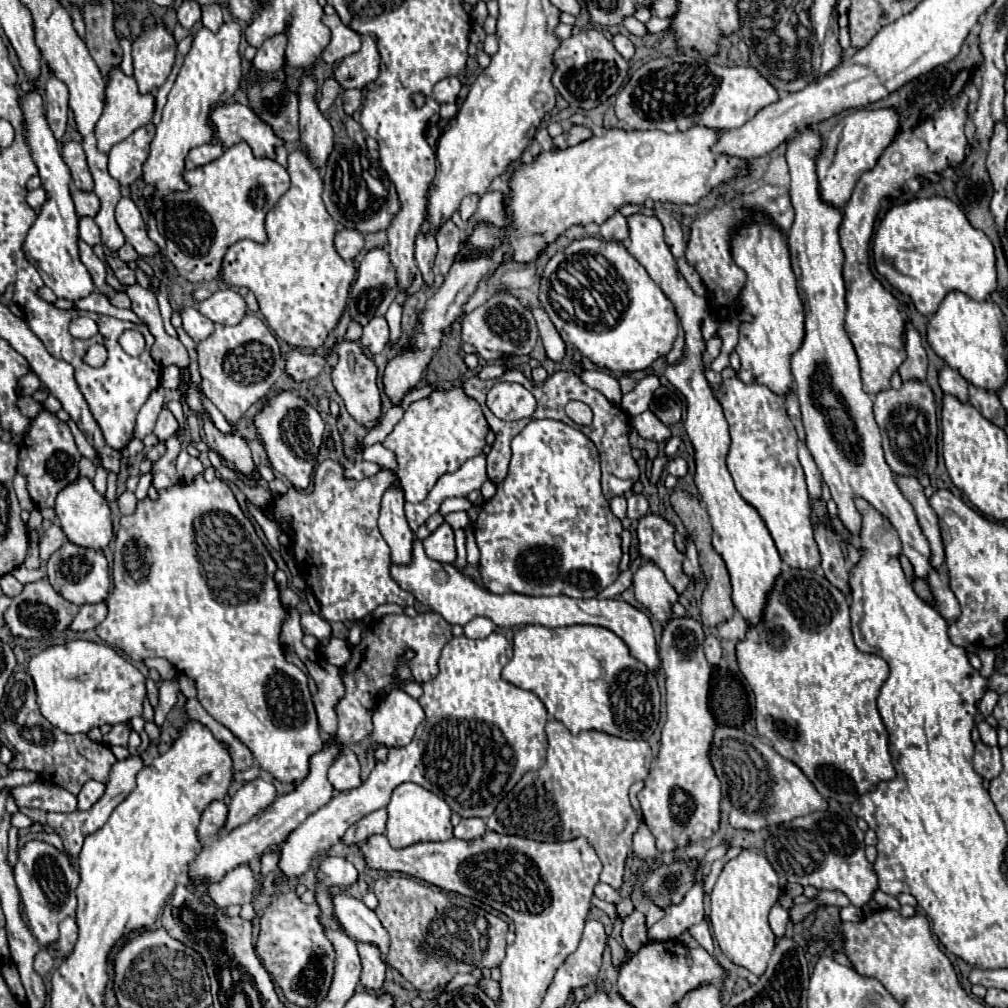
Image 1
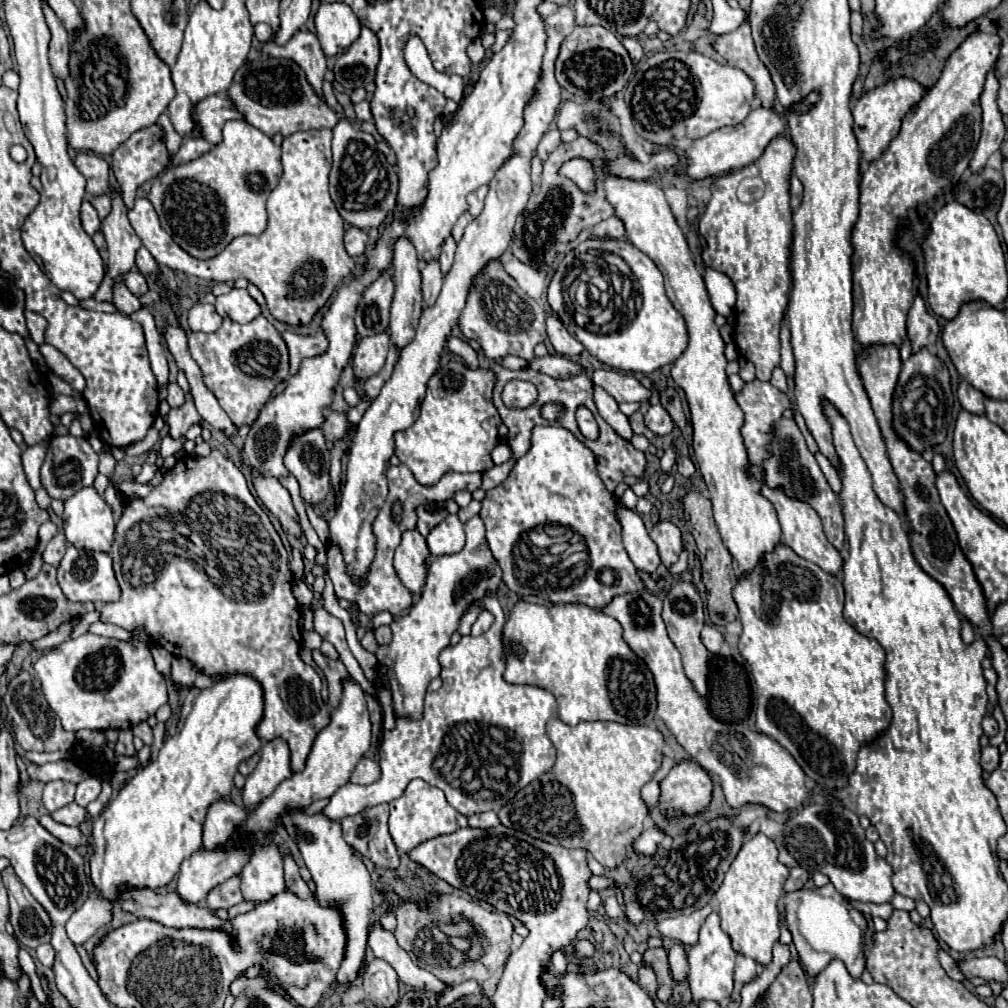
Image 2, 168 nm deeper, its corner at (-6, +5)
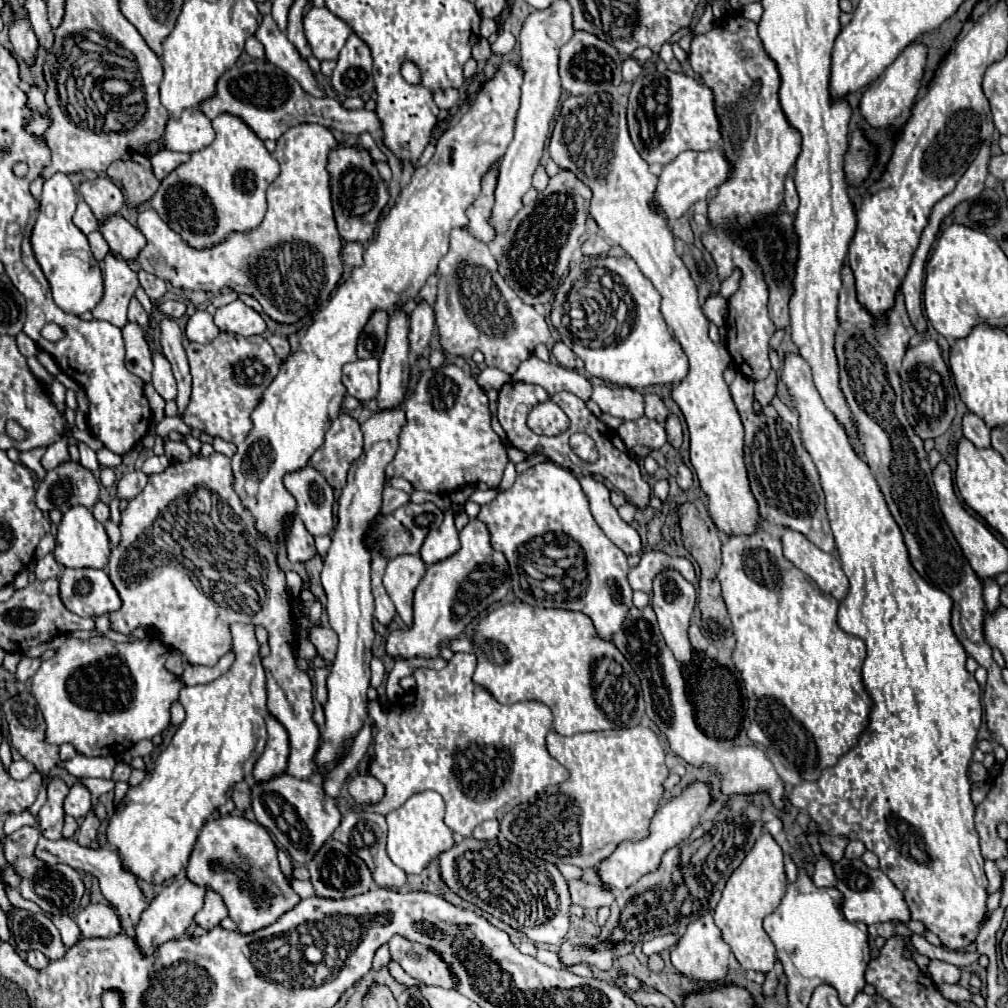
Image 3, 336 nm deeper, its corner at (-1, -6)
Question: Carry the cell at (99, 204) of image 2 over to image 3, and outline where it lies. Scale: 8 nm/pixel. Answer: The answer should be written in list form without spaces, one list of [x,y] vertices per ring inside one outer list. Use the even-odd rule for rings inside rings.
[[[121,216],[107,218],[99,230],[101,230],[103,238],[107,240],[109,248],[113,252],[119,252],[127,260],[137,258],[145,246],[145,236]]]

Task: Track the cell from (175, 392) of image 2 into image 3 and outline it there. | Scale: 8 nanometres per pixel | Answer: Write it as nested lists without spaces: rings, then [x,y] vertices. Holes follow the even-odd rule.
[[[153,352],[153,364],[155,364],[155,370],[153,370],[153,388],[165,400],[173,400],[177,396],[177,384],[175,384],[169,360],[161,352]]]

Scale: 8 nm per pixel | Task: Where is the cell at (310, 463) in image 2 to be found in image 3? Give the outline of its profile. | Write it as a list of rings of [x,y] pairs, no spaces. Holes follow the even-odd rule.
[[[311,466],[285,476],[285,488],[297,500],[297,516],[313,536],[333,530],[333,488]]]

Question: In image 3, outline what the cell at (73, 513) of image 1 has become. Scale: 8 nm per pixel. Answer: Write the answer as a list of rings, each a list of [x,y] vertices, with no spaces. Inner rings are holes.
[[[71,506],[59,524],[57,530],[57,546],[55,546],[55,560],[67,568],[105,568],[109,560],[109,538],[101,522],[97,522],[85,506]]]

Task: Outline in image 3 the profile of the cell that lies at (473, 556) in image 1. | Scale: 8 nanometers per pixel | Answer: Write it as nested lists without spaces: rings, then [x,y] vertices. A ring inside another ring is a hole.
[[[473,652],[453,654],[453,658],[441,670],[415,670],[415,690],[405,694],[393,708],[380,712],[378,701],[369,701],[368,715],[377,726],[377,736],[373,742],[375,758],[369,766],[369,772],[385,786],[387,792],[379,804],[357,804],[353,810],[387,814],[405,804],[413,794],[433,790],[445,800],[445,824],[463,838],[471,838],[475,826],[481,822],[493,818],[501,820],[517,804],[528,803],[542,794],[549,784],[561,784],[567,780],[567,768],[551,758],[545,746],[545,736],[553,726],[553,714],[549,706],[541,702],[515,702],[511,706],[499,704],[491,694],[485,692],[485,688],[473,684],[471,676],[475,672],[475,664],[477,660]]]

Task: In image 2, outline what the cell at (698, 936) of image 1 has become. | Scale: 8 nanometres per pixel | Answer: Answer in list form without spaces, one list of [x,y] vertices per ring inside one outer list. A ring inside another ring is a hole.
[[[712,911],[702,929],[698,945],[688,949],[688,961],[690,961],[690,991],[692,991],[692,1003],[698,1005],[700,1001],[726,1001],[732,995],[732,971],[734,971],[734,957],[736,951],[730,945],[730,937],[720,929],[720,917],[716,911]]]

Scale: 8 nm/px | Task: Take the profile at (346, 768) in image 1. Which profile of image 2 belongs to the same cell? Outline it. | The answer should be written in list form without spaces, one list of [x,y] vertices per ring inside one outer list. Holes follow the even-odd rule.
[[[362,757],[356,765],[356,769],[352,771],[352,777],[350,777],[350,783],[360,783],[360,785],[368,785],[368,783],[374,783],[376,779],[380,777],[380,767],[374,759],[368,759],[368,757]]]

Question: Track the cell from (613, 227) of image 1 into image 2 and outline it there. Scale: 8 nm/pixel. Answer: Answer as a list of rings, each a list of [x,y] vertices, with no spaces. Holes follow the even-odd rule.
[[[616,215],[600,221],[592,231],[594,231],[596,237],[606,237],[606,239],[624,239],[626,237],[624,223]]]

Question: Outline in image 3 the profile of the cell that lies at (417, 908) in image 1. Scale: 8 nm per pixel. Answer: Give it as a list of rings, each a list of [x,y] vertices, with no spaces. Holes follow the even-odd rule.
[[[393,936],[389,940],[389,952],[391,960],[397,962],[411,978],[431,986],[455,988],[455,978],[451,976],[449,966],[431,948],[409,942],[403,936]]]

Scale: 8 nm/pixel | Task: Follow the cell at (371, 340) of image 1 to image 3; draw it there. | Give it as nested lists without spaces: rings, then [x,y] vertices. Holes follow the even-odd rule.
[[[375,358],[355,360],[343,368],[343,384],[359,402],[369,402],[379,390],[379,362]]]

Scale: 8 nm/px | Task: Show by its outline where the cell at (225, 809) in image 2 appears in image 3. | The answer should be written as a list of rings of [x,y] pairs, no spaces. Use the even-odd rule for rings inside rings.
[[[221,816],[209,820],[199,832],[185,872],[193,884],[219,892],[239,934],[251,934],[259,928],[271,926],[283,916],[283,912],[289,912],[301,900],[279,868],[277,848],[267,830],[245,816]],[[245,874],[255,876],[245,878]],[[269,892],[273,892],[273,896],[269,896]]]

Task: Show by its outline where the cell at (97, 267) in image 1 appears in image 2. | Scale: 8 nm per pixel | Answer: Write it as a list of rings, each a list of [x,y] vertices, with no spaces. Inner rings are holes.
[[[116,281],[116,289],[112,289],[112,293],[114,293],[112,303],[114,303],[122,313],[126,313],[126,315],[142,307],[142,305],[140,305],[140,301],[136,299],[136,295],[128,293],[128,289],[126,289],[124,281]]]

